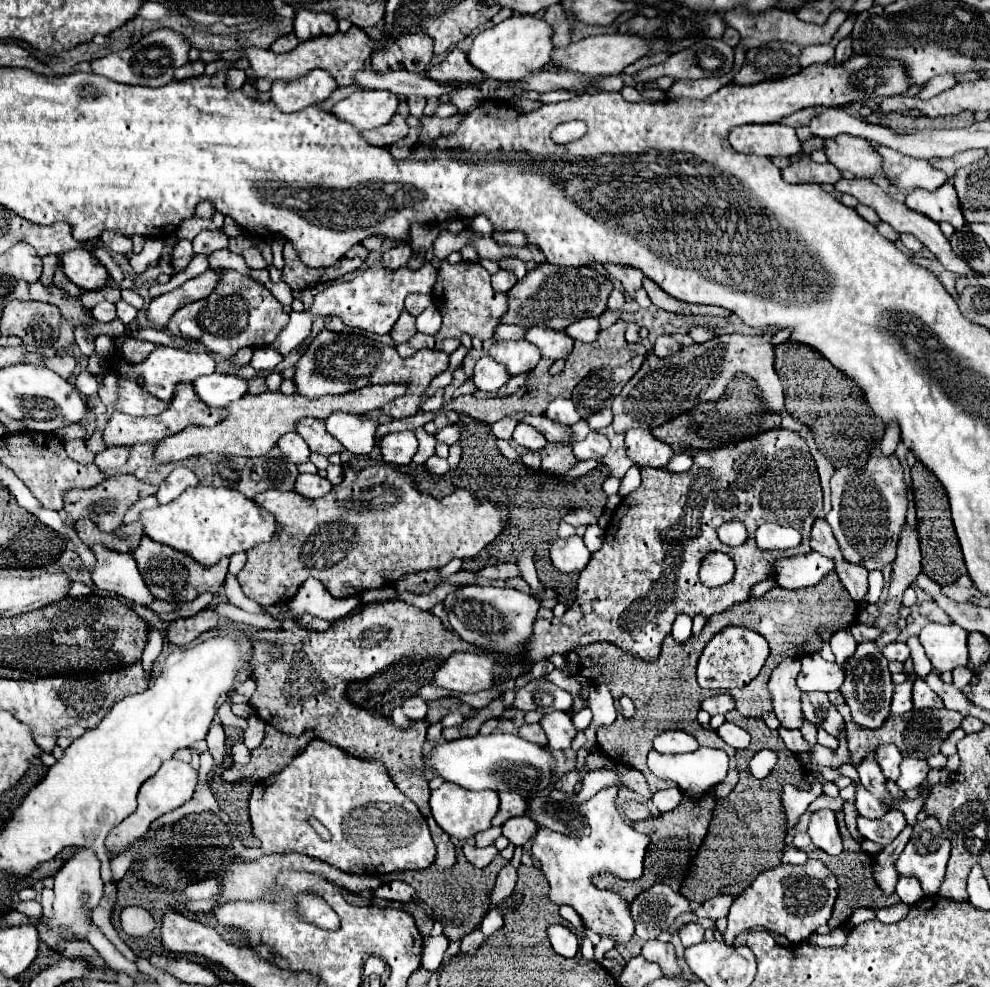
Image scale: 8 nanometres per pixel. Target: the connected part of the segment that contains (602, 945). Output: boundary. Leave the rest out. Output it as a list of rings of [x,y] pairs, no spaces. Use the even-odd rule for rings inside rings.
[[[603,935],[603,937],[601,937],[601,941],[599,941],[599,943],[597,943],[597,947],[595,947],[595,949],[597,949],[597,953],[595,953],[595,955],[597,955],[597,959],[601,959],[601,957],[605,955],[605,951],[613,949],[615,945],[617,945],[615,937],[611,937],[611,935]]]

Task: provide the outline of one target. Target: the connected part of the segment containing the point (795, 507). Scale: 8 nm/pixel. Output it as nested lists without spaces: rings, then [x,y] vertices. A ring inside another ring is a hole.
[[[773,429],[773,431],[765,431],[757,437],[751,437],[751,439],[745,439],[737,445],[729,445],[729,447],[717,447],[717,449],[711,449],[711,451],[691,451],[691,457],[693,457],[693,467],[685,473],[667,473],[667,471],[659,471],[659,469],[651,469],[651,467],[641,467],[641,485],[637,491],[629,493],[627,497],[621,499],[619,507],[615,509],[615,513],[611,515],[611,523],[605,531],[605,537],[603,537],[603,545],[599,551],[593,553],[589,565],[581,571],[579,575],[579,581],[577,581],[577,597],[573,601],[573,605],[565,611],[565,615],[561,619],[537,619],[535,625],[533,625],[533,633],[531,637],[527,639],[525,643],[525,649],[523,649],[523,655],[521,655],[521,661],[525,663],[537,663],[537,661],[543,661],[543,659],[549,659],[553,653],[561,653],[561,655],[567,655],[571,649],[577,649],[577,647],[585,647],[585,645],[593,645],[593,643],[611,643],[623,651],[629,651],[633,657],[639,657],[643,661],[655,661],[661,653],[661,643],[663,639],[671,633],[671,625],[675,621],[675,617],[679,613],[687,613],[691,619],[697,617],[697,615],[703,615],[705,619],[709,619],[711,615],[715,613],[723,613],[725,609],[729,609],[731,605],[739,605],[743,601],[749,601],[751,599],[751,587],[763,579],[769,579],[775,575],[775,561],[783,559],[783,557],[795,557],[795,555],[807,555],[811,553],[811,547],[809,547],[809,539],[811,539],[811,525],[813,521],[817,519],[821,507],[823,507],[823,497],[821,497],[821,485],[819,485],[819,475],[817,475],[817,469],[815,469],[815,461],[807,449],[807,443],[793,431],[785,431],[785,429]],[[727,521],[741,521],[745,527],[747,527],[747,541],[739,547],[729,547],[729,545],[723,545],[719,539],[717,539],[717,527],[721,527],[723,523]],[[767,521],[777,521],[781,525],[789,525],[793,529],[797,529],[801,535],[803,535],[803,541],[799,547],[795,549],[789,549],[789,551],[759,551],[757,545],[755,545],[755,529],[761,525],[761,523],[767,523]],[[709,551],[723,551],[727,553],[733,563],[735,563],[735,577],[731,583],[723,585],[723,587],[715,587],[715,589],[709,589],[705,587],[701,581],[699,581],[699,567],[701,567],[701,561],[705,559],[705,555]]]

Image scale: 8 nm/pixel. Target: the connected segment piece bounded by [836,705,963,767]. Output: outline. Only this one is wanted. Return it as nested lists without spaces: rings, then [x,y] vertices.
[[[839,705],[836,707],[838,711],[843,713],[843,719],[847,721],[847,747],[849,747],[849,759],[851,765],[859,765],[867,747],[877,747],[877,743],[895,743],[899,747],[899,751],[903,753],[903,757],[915,757],[915,759],[929,759],[931,755],[939,753],[941,743],[955,731],[961,727],[963,717],[959,717],[959,713],[949,711],[949,709],[911,709],[899,717],[893,717],[889,721],[883,723],[883,727],[871,731],[871,729],[859,729],[859,725],[853,723],[851,711],[847,705]]]

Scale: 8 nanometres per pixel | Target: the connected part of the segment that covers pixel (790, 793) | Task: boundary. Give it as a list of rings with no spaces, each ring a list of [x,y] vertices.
[[[815,779],[809,791],[797,791],[795,787],[785,785],[783,805],[785,805],[785,811],[787,811],[787,827],[793,827],[797,823],[797,819],[805,813],[807,805],[813,799],[817,799],[821,793],[823,793],[823,781],[821,779]]]

